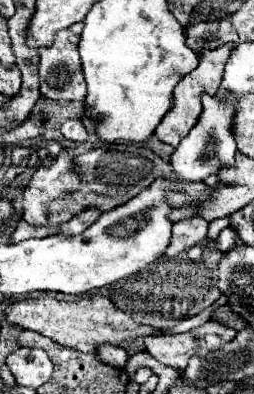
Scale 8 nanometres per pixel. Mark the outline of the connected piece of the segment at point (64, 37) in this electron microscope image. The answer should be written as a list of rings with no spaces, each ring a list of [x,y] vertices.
[[[70,28],[56,32],[50,46],[40,48],[40,92],[52,100],[84,100],[84,74],[82,60],[78,56],[80,34],[74,34]]]

